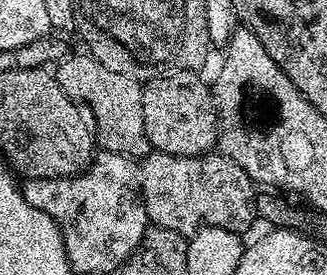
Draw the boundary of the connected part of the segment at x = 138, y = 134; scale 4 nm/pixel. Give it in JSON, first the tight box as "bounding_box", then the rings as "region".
{"bounding_box":[54,53,154,161],"region":[[[84,53],[73,59],[65,58],[55,68],[54,76],[69,98],[86,108],[94,124],[95,142],[103,150],[127,155],[137,161],[152,154],[154,148],[146,137],[146,121],[142,121],[142,87],[132,80],[135,78],[131,74],[111,71],[107,65],[93,59],[91,54]]]}

